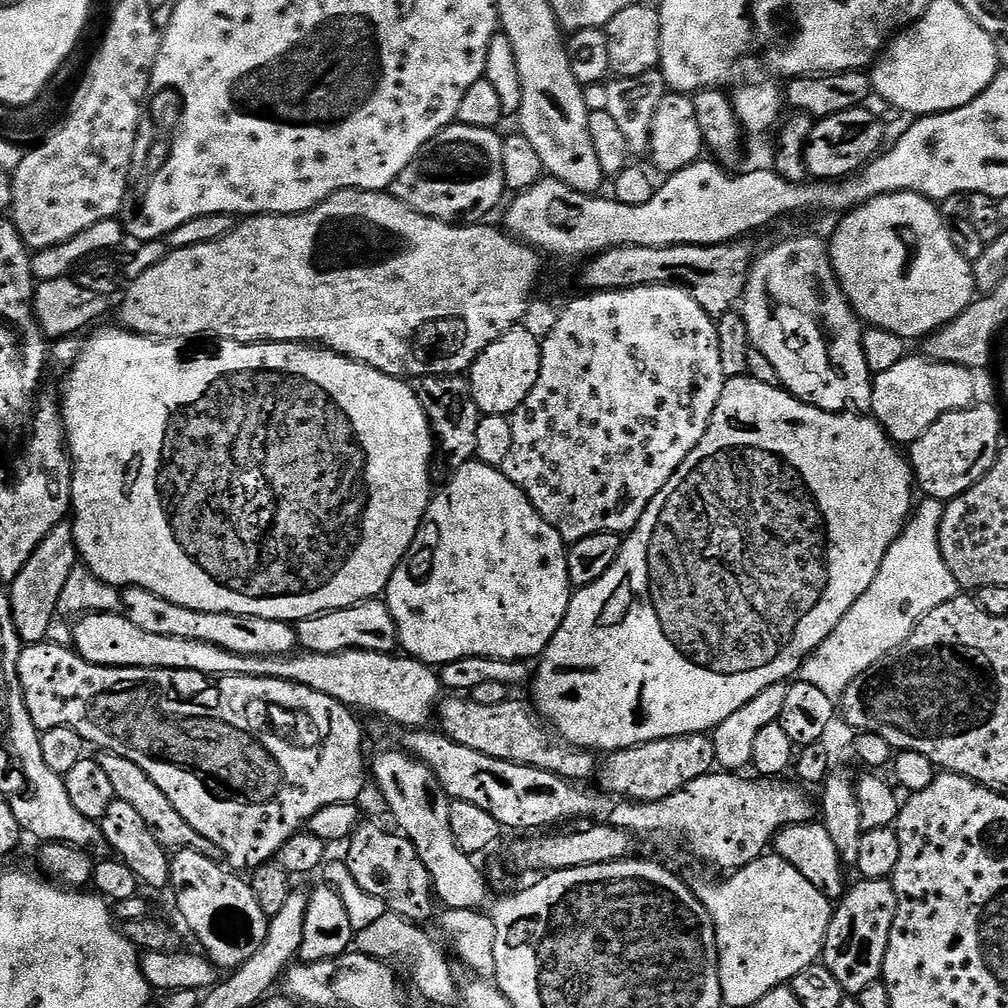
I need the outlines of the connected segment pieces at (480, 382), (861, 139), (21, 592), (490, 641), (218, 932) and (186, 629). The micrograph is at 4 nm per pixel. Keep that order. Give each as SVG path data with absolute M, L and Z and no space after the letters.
M525 326L511 328L503 332L472 364L466 379L472 388L474 402L478 402L478 410L485 416L507 416L522 406L526 394L534 390L534 382L538 382L538 370L540 369L541 337L535 336Z
M868 106L817 119L806 146L809 177L820 182L839 182L861 171L885 147L884 133L886 127L881 117Z
M61 522L42 538L38 550L30 554L30 562L22 566L18 578L10 581L10 599L14 626L25 645L43 644L49 639L52 619L57 619L59 595L70 577L70 572L78 565L78 549L71 523Z
M473 458L459 470L451 473L449 480L452 481L441 492L439 489L428 501L428 509L418 534L406 555L396 565L386 589L386 603L396 623L399 647L413 660L420 660L429 666L443 666L450 662L458 662L458 658L471 656L489 656L495 660L531 661L531 656L539 657L550 642L550 638L554 638L558 626L562 626L562 618L568 612L568 603L572 601L573 589L568 582L566 542L560 537L558 530L554 530L554 526L550 526L550 522L546 522L542 514L538 514L538 510L526 493L514 482L510 482L510 478L506 478L501 469L491 468Z
M181 848L171 857L172 879L171 891L176 891L176 908L180 911L182 919L188 923L190 931L196 935L196 940L201 944L209 960L217 969L235 970L243 966L266 942L266 930L268 929L269 916L262 914L258 907L258 901L254 898L254 890L247 879L239 880L235 871L229 870L223 863L211 860L196 852L192 848Z
M145 588L123 589L122 614L149 634L162 634L162 638L190 638L190 642L206 642L243 656L286 656L297 647L296 630L291 623L229 612L190 610Z

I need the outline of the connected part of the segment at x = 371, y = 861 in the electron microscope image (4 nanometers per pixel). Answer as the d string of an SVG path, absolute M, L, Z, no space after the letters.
M361 822L354 834L348 837L346 847L346 863L350 874L354 874L354 882L358 882L366 894L382 898L385 909L393 917L401 916L413 922L424 922L422 920L431 918L434 905L432 879L418 850L407 836L378 830L374 822Z

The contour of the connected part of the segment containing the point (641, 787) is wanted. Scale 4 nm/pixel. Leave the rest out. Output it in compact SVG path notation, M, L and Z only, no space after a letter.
M711 735L675 736L665 740L651 740L633 748L623 748L605 755L598 768L601 793L613 798L637 802L658 802L682 790L694 778L705 776L717 767Z

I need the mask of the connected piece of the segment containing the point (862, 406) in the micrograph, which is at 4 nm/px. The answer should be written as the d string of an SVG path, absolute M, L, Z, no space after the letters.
M792 236L766 249L761 256L759 253L748 272L742 315L751 347L770 358L774 370L778 370L780 384L793 396L827 412L855 410L864 414L871 409L874 374L866 366L866 354L862 354L862 324L840 289L825 241L823 244L816 236Z

